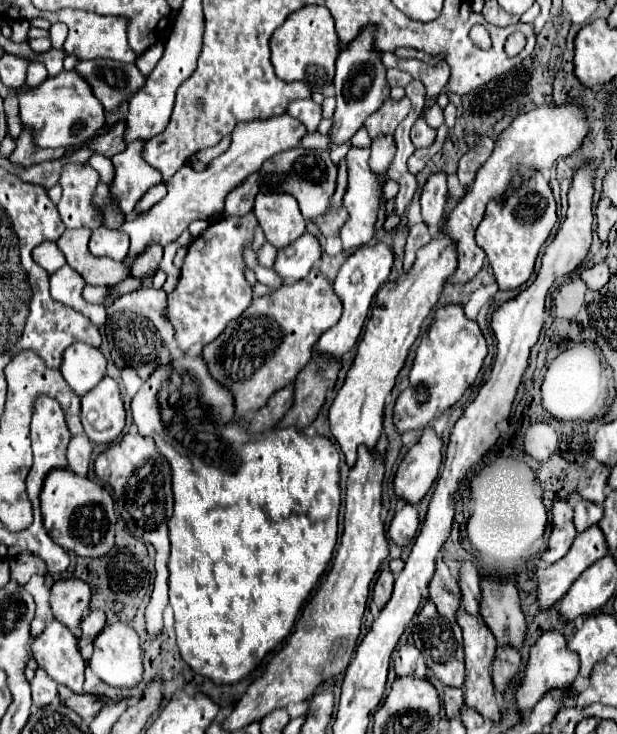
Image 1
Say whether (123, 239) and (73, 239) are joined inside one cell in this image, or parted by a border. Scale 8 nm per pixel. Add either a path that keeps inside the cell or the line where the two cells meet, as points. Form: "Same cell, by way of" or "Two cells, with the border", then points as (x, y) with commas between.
Two cells, with the border (92, 231), (88, 243), (89, 252), (93, 254), (93, 256), (96, 256), (97, 258), (105, 257), (122, 263)

